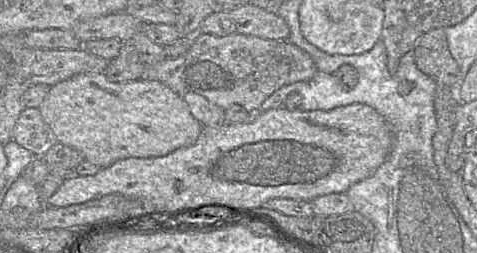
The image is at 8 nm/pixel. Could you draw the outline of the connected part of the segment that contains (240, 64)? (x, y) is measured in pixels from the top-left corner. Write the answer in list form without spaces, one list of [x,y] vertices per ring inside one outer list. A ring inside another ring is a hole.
[[[198,32],[191,47],[182,56],[157,64],[144,64],[141,79],[159,81],[183,96],[194,92],[222,109],[237,104],[248,111],[258,110],[262,103],[284,85],[308,81],[318,71],[311,56],[288,40],[264,39],[231,34],[218,37]]]

